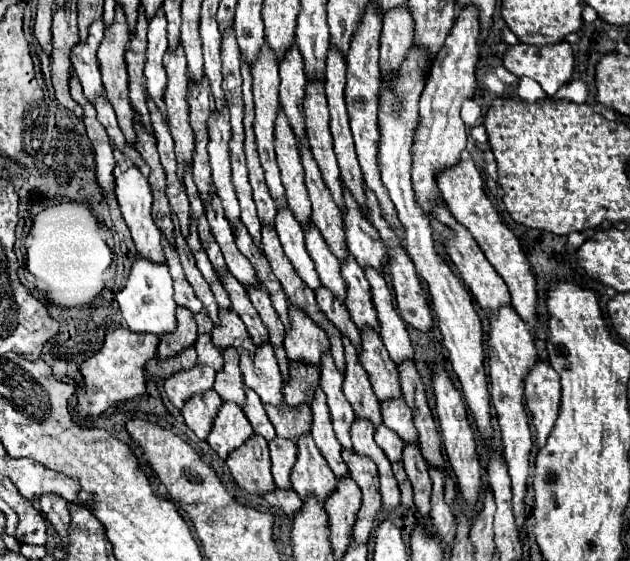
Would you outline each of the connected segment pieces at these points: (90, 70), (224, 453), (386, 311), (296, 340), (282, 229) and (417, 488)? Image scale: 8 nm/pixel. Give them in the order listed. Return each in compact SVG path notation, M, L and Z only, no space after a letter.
M95 20L89 28L87 42L79 42L71 54L73 74L79 78L83 86L83 94L91 104L95 104L97 98L105 92L101 82L101 70L97 66L97 46L101 44L103 30L105 30L103 22Z
M223 402L213 422L213 430L207 438L207 444L219 454L219 458L225 460L231 454L231 450L243 446L251 436L253 428L245 412L233 402Z
M367 268L365 276L371 284L371 296L373 296L373 304L381 322L381 340L389 352L389 356L393 358L393 362L399 366L403 360L411 360L413 358L413 346L409 340L409 332L405 328L405 322L401 320L401 316L397 314L395 306L393 306L393 296L387 288L385 278L381 278L379 272Z
M289 306L289 316L291 330L285 334L287 358L291 362L303 362L319 368L323 354L329 352L329 340L325 332L295 306Z
M289 206L281 208L277 212L277 220L275 220L275 230L279 234L281 246L285 256L289 258L289 262L293 264L293 268L297 270L299 278L317 292L317 288L321 286L319 278L317 278L317 270L313 266L313 260L309 258L309 252L305 250L305 232L303 228L297 224L297 220L293 218Z
M405 446L403 450L403 464L405 472L413 486L413 500L417 506L419 518L429 518L431 512L431 478L429 478L429 466L425 464L419 446Z

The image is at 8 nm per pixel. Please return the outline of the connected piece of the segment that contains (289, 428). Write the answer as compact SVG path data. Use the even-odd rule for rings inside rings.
M265 404L265 410L279 438L295 442L297 438L301 438L301 434L311 434L311 408L307 404L299 408L283 406L281 410Z

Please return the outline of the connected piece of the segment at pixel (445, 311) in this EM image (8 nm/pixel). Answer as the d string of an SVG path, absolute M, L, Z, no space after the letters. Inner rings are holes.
M409 50L399 78L391 90L381 92L379 100L379 168L381 168L381 180L385 188L389 190L389 198L393 200L399 220L407 232L405 238L405 250L411 256L417 274L427 282L429 296L433 302L433 310L437 314L437 324L443 334L443 342L449 350L449 358L453 364L453 370L459 378L463 400L479 428L479 434L489 446L489 440L493 438L493 426L491 426L491 404L489 404L489 390L487 390L487 376L485 376L485 352L483 352L483 330L481 320L471 304L471 296L461 284L461 280L451 272L451 268L445 264L445 260L435 252L435 240L433 230L429 228L429 220L421 212L421 208L415 202L413 186L411 186L411 142L413 142L413 130L417 126L417 102L421 96L421 90L425 86L425 72L427 72L427 56L423 50Z

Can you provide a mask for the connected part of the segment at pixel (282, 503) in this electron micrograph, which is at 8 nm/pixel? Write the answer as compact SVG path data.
M275 488L273 492L265 494L263 498L265 498L271 506L275 506L277 510L285 512L289 520L293 520L295 514L303 508L303 502L301 502L301 498L297 496L295 490L281 490L281 488Z

